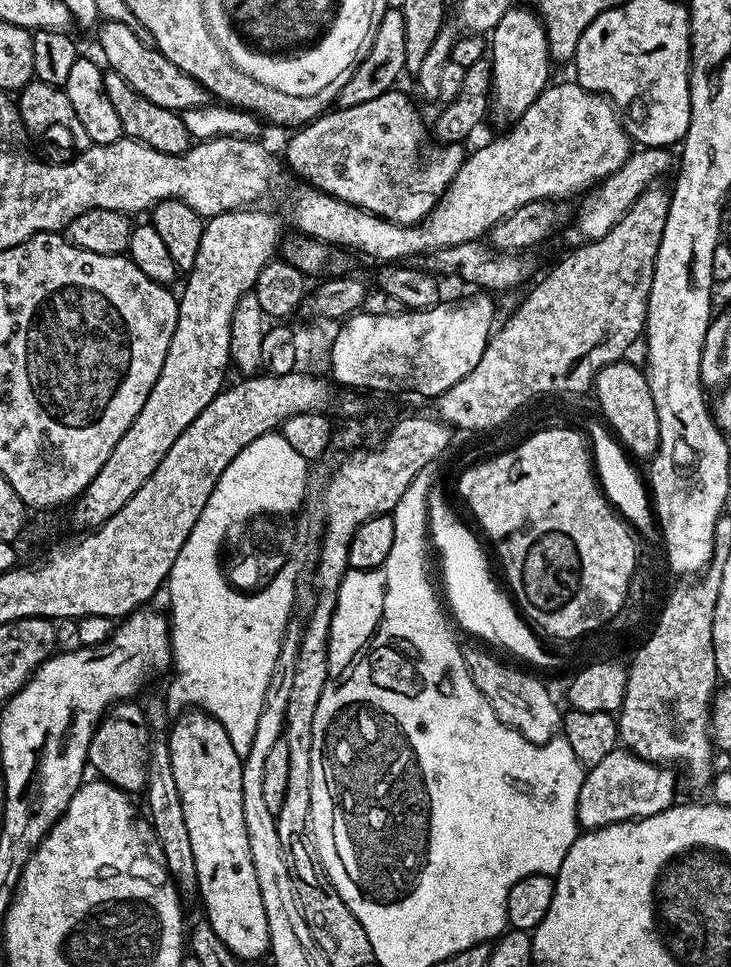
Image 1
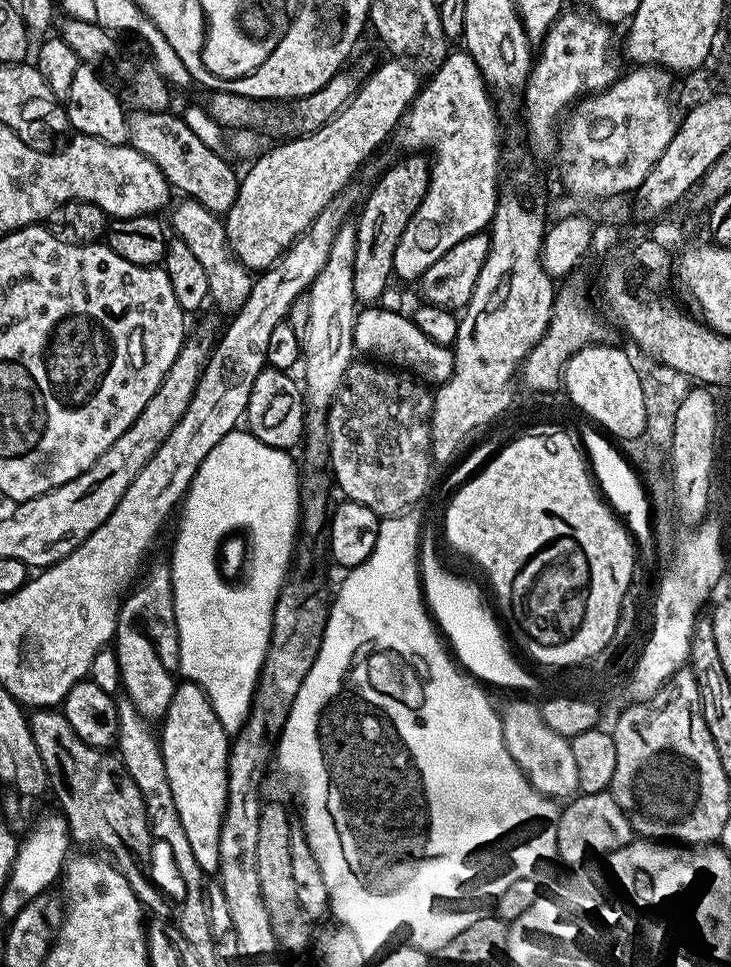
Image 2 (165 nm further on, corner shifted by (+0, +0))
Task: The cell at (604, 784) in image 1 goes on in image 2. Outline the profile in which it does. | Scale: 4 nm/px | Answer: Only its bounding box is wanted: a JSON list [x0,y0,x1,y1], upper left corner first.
[556,791,634,866]

